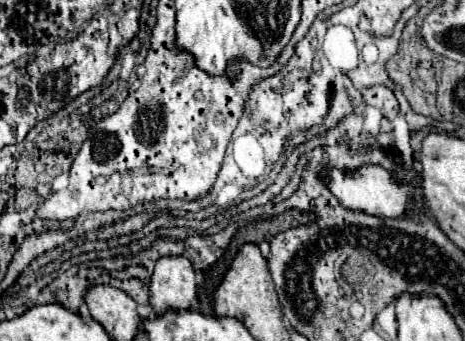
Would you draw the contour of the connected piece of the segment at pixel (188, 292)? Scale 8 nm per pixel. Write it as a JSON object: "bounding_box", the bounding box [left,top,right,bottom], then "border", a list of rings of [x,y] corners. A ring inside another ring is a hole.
{"bounding_box":[151,257,197,315],"border":[[[163,257],[157,261],[151,277],[151,299],[155,315],[167,311],[187,311],[197,297],[195,271],[187,257]]]}

